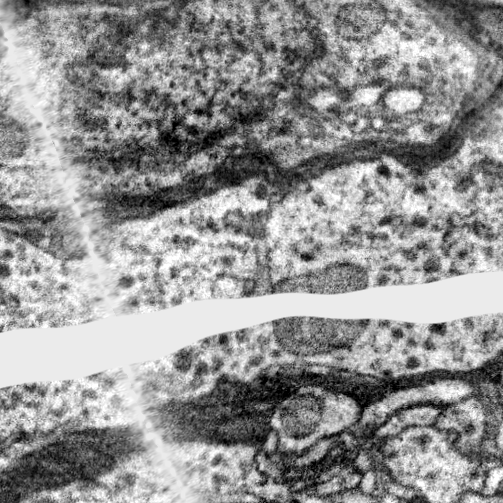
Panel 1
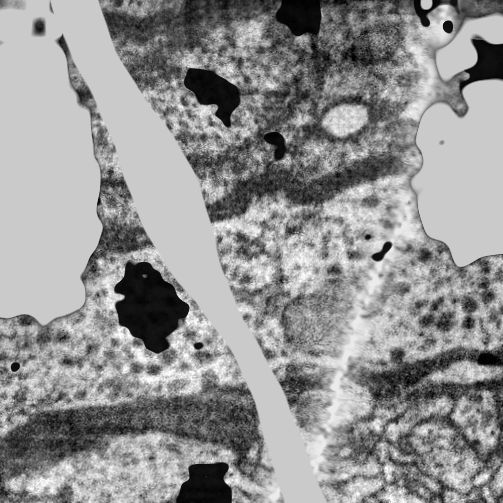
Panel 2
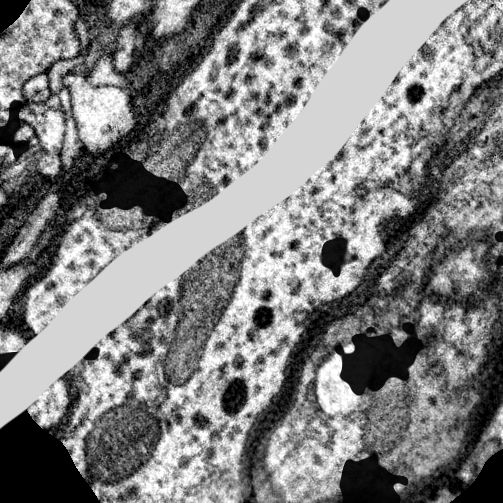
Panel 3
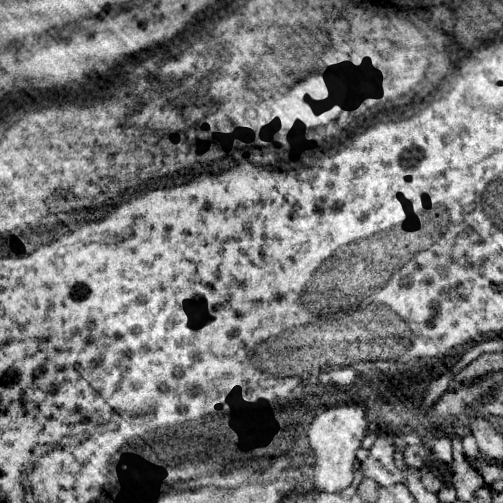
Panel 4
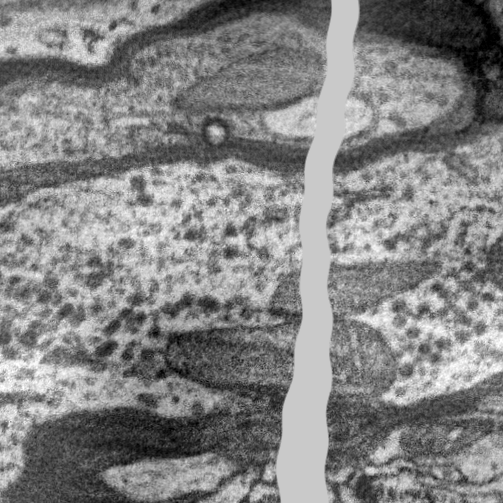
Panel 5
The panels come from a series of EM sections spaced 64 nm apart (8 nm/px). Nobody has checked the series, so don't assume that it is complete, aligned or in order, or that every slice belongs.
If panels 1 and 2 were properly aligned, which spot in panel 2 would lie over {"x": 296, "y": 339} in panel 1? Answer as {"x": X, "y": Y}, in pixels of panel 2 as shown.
{"x": 309, "y": 338}

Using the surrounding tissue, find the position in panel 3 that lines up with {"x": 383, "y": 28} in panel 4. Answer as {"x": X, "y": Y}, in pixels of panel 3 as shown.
{"x": 332, "y": 482}

